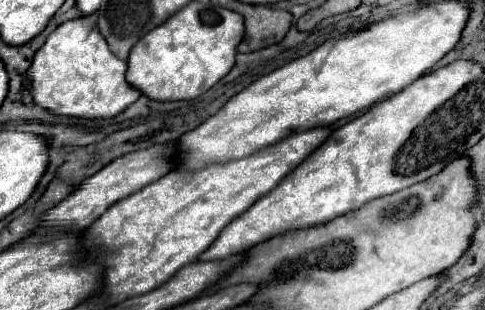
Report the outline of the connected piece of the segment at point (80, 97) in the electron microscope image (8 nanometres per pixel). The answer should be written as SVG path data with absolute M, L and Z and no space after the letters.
M96 16L76 18L58 26L36 52L30 68L30 88L36 104L48 112L84 116L84 118L112 118L126 110L140 98L140 90L126 80L128 62L120 60L108 48Z

